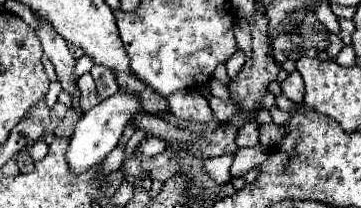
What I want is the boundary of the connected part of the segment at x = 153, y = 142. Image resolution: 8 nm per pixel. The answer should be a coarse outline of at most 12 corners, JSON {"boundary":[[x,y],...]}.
{"boundary":[[144,136],[138,148],[144,156],[166,150],[166,142]]}

